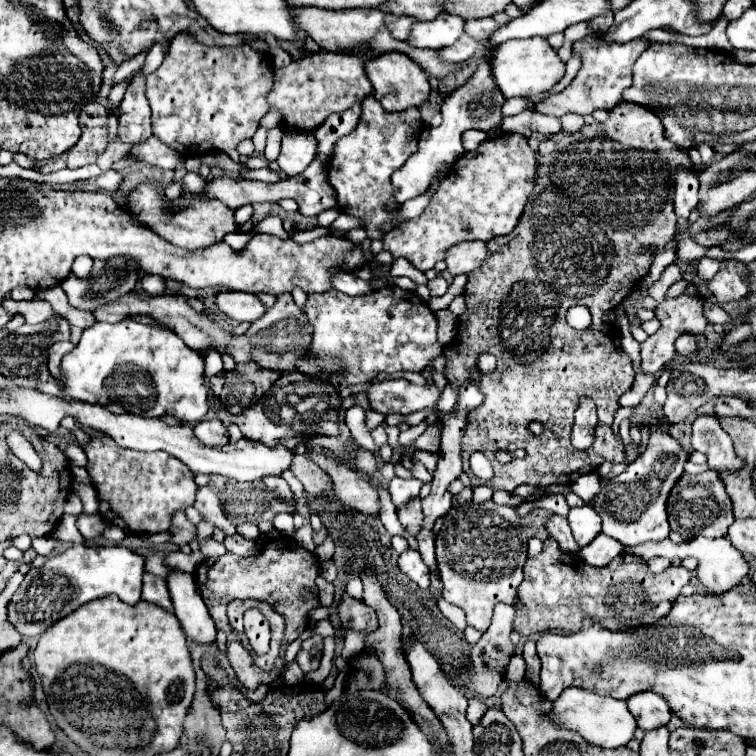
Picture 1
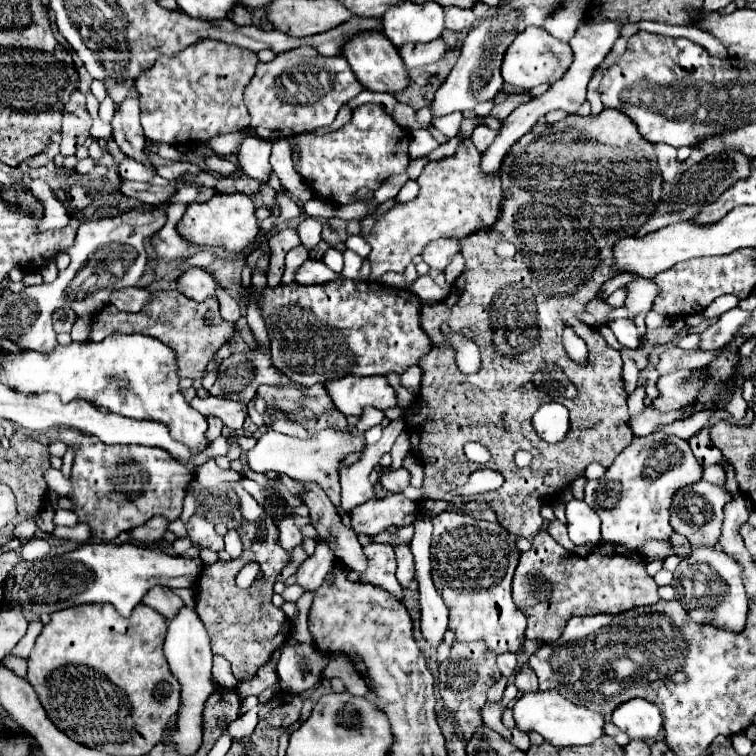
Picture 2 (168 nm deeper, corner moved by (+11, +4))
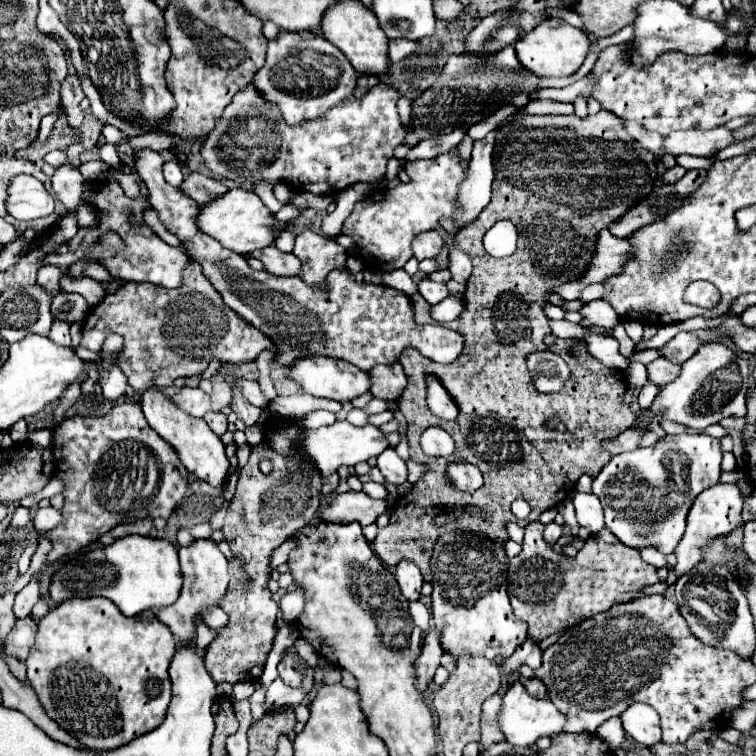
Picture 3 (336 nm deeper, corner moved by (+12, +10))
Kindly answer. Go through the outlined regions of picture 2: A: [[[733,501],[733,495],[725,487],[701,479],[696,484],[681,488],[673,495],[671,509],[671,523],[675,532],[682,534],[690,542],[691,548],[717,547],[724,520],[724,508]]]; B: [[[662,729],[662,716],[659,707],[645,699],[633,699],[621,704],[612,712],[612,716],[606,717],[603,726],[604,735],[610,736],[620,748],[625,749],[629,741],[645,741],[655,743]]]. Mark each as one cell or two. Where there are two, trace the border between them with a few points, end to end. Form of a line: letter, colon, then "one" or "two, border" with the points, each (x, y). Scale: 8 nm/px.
A: one
B: two, border (610, 717), (620, 729), (629, 740)

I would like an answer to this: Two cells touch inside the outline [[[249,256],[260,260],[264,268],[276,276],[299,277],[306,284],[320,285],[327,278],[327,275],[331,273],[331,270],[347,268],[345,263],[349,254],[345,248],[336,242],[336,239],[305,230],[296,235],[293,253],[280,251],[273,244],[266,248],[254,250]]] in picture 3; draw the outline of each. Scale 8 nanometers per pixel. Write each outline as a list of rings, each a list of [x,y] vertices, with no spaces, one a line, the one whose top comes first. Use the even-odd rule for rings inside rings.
[[[305,230],[296,235],[294,256],[303,265],[299,278],[309,285],[320,285],[331,270],[346,269],[349,254],[336,239]]]
[[[275,244],[254,250],[249,256],[260,260],[264,268],[276,276],[299,277],[303,268],[301,260],[294,253],[280,251]]]

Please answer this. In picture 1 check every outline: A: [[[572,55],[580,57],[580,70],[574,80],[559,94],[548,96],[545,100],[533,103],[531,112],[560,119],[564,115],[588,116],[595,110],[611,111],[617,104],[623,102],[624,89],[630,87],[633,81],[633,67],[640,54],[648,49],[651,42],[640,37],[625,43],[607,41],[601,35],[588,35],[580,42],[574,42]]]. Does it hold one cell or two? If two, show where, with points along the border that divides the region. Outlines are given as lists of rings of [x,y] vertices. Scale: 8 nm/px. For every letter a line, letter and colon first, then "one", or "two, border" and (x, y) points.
A: one

